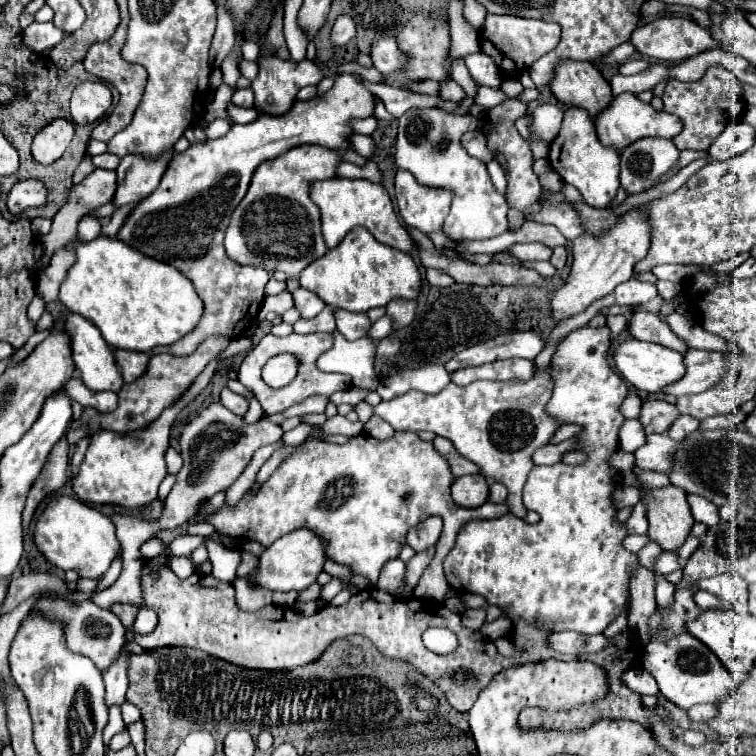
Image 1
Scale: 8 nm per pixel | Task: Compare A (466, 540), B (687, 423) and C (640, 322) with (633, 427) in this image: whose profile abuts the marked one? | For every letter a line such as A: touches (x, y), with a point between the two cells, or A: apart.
A: touches (618, 433)
B: apart
C: apart

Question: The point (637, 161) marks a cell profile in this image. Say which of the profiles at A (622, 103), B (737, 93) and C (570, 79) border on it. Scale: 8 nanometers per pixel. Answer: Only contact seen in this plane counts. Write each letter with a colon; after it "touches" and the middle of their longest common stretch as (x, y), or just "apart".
A: touches (645, 136)
B: touches (675, 146)
C: apart

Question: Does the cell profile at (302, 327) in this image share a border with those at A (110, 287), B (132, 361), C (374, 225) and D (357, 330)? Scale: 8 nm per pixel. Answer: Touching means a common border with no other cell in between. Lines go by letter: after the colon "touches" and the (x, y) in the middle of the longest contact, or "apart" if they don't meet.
A: apart
B: apart
C: apart
D: touches (334, 319)

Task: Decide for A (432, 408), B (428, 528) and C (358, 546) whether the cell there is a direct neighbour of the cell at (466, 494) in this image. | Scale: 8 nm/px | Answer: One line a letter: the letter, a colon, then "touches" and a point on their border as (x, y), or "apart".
A: touches (485, 477)
B: apart
C: touches (458, 504)

